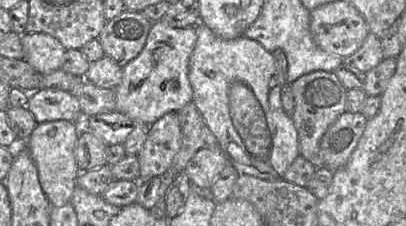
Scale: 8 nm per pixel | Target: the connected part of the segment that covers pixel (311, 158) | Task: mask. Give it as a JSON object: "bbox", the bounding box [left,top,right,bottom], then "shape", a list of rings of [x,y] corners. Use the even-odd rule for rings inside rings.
{"bbox":[291,70,347,168],"shape":[[[317,70],[302,75],[291,84],[295,107],[292,116],[298,133],[300,154],[313,166],[324,168],[320,155],[320,142],[328,128],[346,112],[347,89],[339,81],[334,72]]]}

